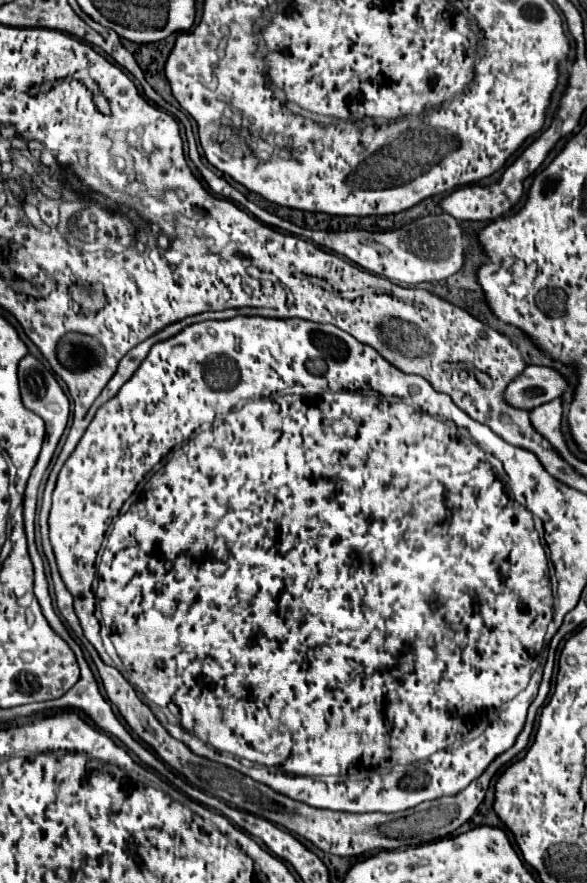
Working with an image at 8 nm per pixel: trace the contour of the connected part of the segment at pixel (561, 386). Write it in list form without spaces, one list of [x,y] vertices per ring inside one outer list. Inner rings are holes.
[[[528,366],[504,390],[506,404],[522,410],[532,410],[558,398],[566,390],[566,380],[552,368]]]

